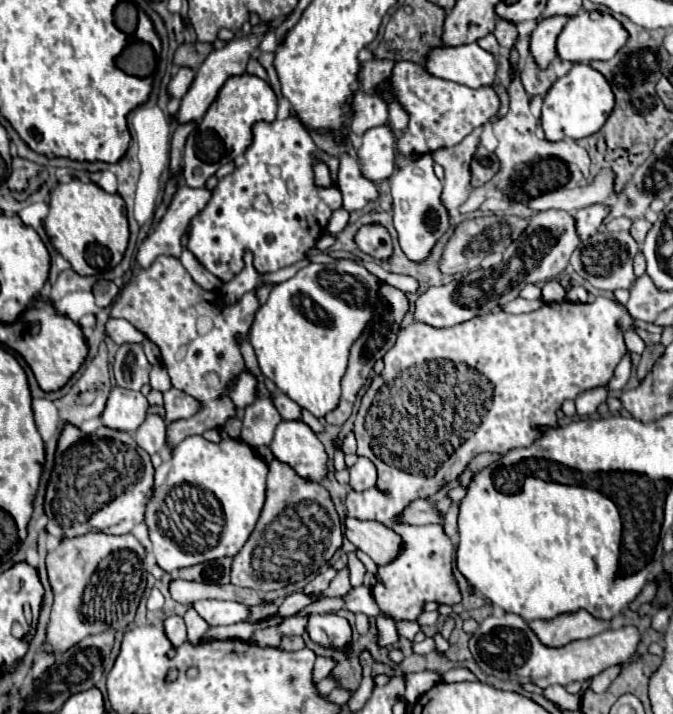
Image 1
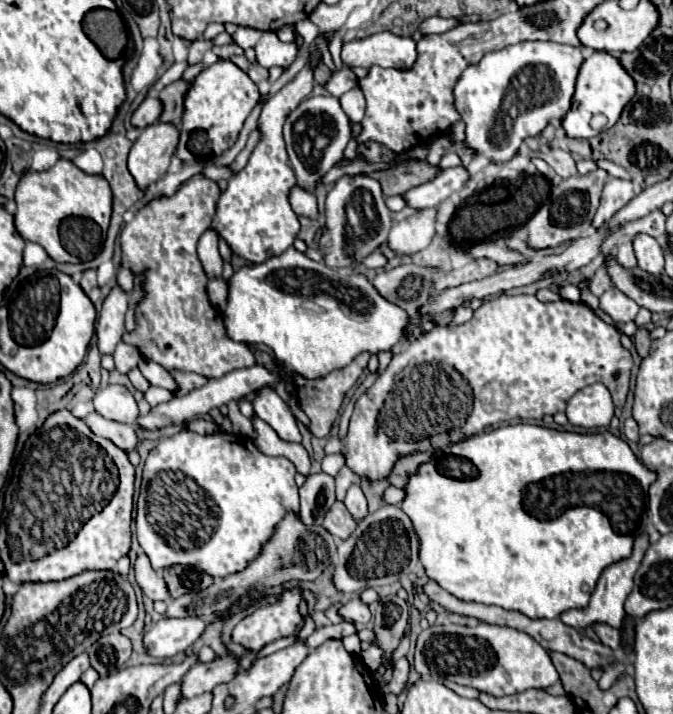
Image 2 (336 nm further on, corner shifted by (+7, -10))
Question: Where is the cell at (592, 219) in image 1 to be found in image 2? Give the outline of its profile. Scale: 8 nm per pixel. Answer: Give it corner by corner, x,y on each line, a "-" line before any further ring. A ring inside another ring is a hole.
611,177
603,189
601,205
597,209
597,215
593,219
593,227
601,227
605,221
609,221
621,207
629,203
629,199
635,197
633,183
629,179
615,179

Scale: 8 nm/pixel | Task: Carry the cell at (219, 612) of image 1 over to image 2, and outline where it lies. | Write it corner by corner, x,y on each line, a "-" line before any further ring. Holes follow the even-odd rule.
199,617
187,619
161,619
143,637
147,655
157,659
171,659
183,653
205,631
205,621

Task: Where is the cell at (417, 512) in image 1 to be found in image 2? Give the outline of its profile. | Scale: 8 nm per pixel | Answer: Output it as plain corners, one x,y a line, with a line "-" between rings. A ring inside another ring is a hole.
335,501
333,507
329,509
329,513
325,515
323,527
325,527
331,535
335,535
335,537
339,537
339,539
347,539
347,537
351,535
351,531
357,527
357,523
355,523
355,519
349,515
349,511
345,509
345,505
343,505
341,501

